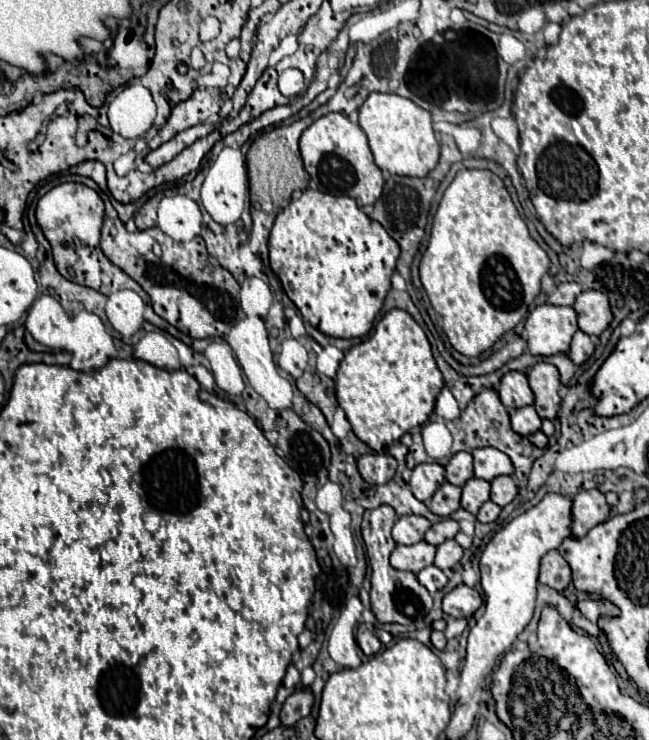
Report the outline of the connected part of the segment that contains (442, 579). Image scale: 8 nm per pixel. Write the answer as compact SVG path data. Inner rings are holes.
M434 565L422 569L422 571L418 573L418 581L430 591L430 595L434 595L436 591L440 591L440 589L448 583L446 575L444 575L438 567L434 567Z

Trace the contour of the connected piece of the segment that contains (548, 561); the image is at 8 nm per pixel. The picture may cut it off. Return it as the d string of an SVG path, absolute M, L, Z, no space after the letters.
M550 551L542 557L540 563L540 583L564 591L570 585L570 565L560 557L558 551Z

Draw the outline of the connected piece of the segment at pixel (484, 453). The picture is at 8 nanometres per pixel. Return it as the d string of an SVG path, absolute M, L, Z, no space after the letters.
M492 447L474 449L472 457L474 457L474 475L480 479L492 481L494 477L500 477L500 475L514 477L514 465L510 457L500 453L498 449L492 449Z

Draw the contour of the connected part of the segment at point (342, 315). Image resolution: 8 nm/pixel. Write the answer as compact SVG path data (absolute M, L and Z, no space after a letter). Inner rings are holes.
M306 189L300 199L292 201L278 213L270 233L268 249L270 267L282 281L286 295L300 309L302 317L324 335L340 339L364 337L372 329L374 319L384 305L390 289L390 277L400 255L400 245L378 221L372 221L352 197L334 197L312 189Z

